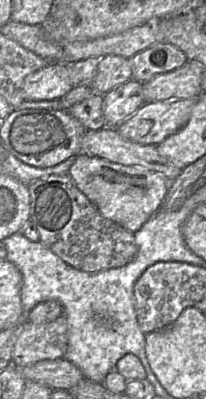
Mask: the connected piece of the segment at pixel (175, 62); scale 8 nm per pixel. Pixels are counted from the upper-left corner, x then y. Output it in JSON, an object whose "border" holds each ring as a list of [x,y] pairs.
{"border":[[[156,43],[130,58],[132,79],[144,83],[157,74],[182,67],[187,61],[186,54],[175,45]]]}

